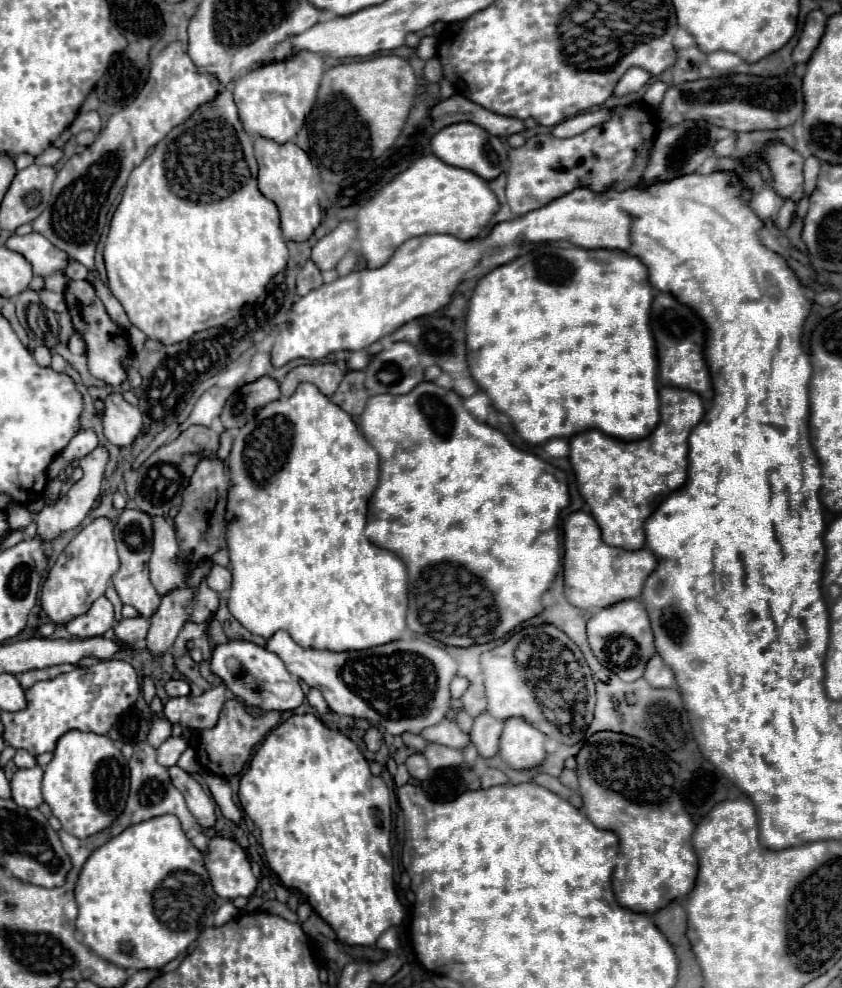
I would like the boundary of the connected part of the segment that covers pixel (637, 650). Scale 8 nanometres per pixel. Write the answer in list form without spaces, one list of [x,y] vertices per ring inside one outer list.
[[[628,599],[600,611],[588,621],[586,631],[596,659],[602,665],[606,665],[610,671],[614,671],[622,681],[628,681],[628,683],[642,677],[648,659],[656,653],[650,619],[640,599]]]

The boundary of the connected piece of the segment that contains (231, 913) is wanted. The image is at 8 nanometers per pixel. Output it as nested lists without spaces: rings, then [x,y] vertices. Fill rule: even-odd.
[[[227,901],[214,915],[213,925],[222,926],[236,917],[240,911],[234,906],[232,901]]]

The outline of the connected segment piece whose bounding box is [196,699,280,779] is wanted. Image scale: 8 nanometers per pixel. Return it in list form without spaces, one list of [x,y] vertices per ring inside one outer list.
[[[228,699],[220,713],[218,725],[208,731],[200,731],[200,735],[198,735],[198,741],[196,741],[198,761],[202,763],[202,767],[206,771],[220,775],[224,779],[232,779],[234,775],[238,775],[244,769],[246,761],[252,755],[254,745],[260,743],[264,739],[264,735],[278,725],[278,721],[280,721],[278,711],[270,711],[264,717],[252,717],[246,711],[244,703],[240,703],[238,699]]]

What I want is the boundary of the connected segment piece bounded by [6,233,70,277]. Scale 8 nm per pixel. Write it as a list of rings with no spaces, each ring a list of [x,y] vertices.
[[[30,233],[30,235],[22,235],[22,237],[12,235],[6,241],[6,247],[24,255],[32,263],[34,275],[40,275],[40,277],[48,277],[54,273],[66,275],[66,267],[68,267],[70,259],[66,257],[66,253],[62,253],[62,249],[54,247],[40,233]]]

